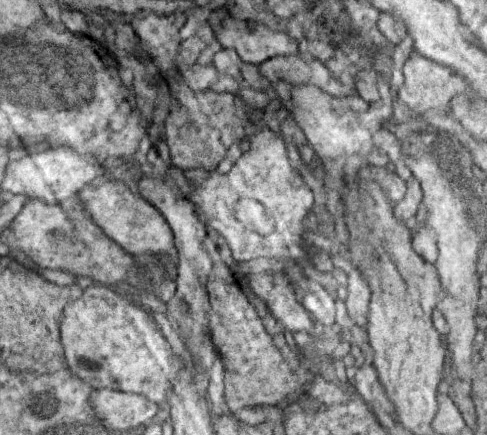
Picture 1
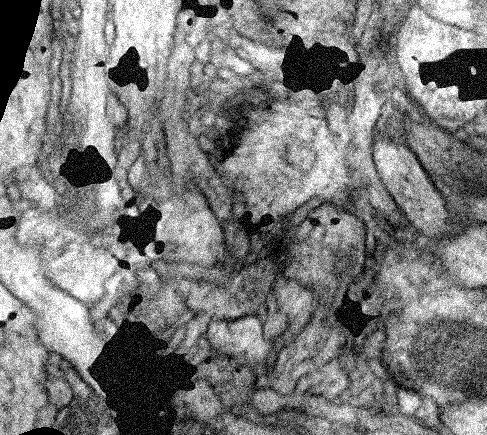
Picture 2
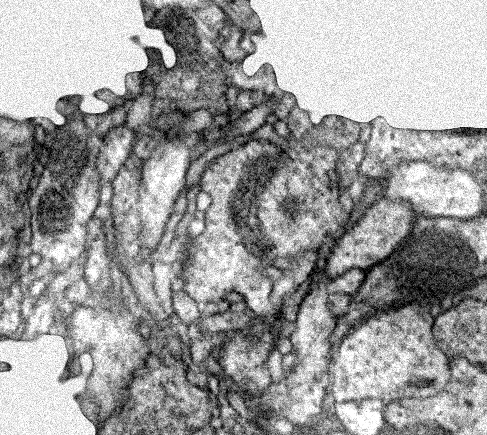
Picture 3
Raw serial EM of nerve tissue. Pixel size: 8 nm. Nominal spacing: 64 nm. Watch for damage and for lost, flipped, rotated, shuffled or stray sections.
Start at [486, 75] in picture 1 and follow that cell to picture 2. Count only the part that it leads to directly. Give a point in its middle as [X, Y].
[63, 325]

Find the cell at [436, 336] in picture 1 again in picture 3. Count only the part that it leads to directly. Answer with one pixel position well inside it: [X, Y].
[108, 350]

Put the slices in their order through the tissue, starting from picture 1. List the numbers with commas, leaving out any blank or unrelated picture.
1, 2, 3

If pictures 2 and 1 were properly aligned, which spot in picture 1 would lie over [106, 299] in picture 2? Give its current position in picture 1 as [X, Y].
[399, 63]

